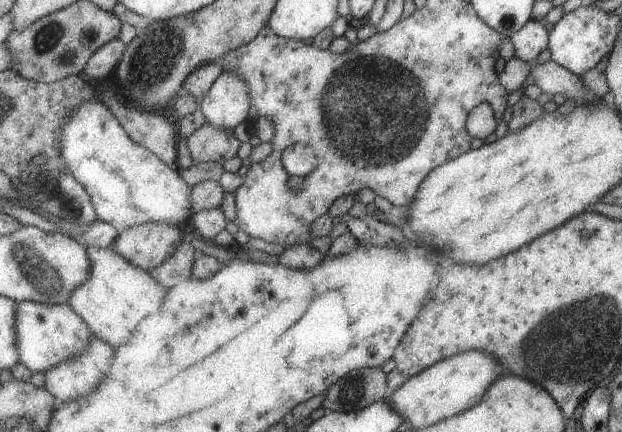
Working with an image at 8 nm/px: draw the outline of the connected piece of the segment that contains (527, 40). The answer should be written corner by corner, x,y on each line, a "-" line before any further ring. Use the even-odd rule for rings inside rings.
530,19
517,33
509,37
515,48
515,57
528,63
537,60
539,55
549,49
549,34
545,25

